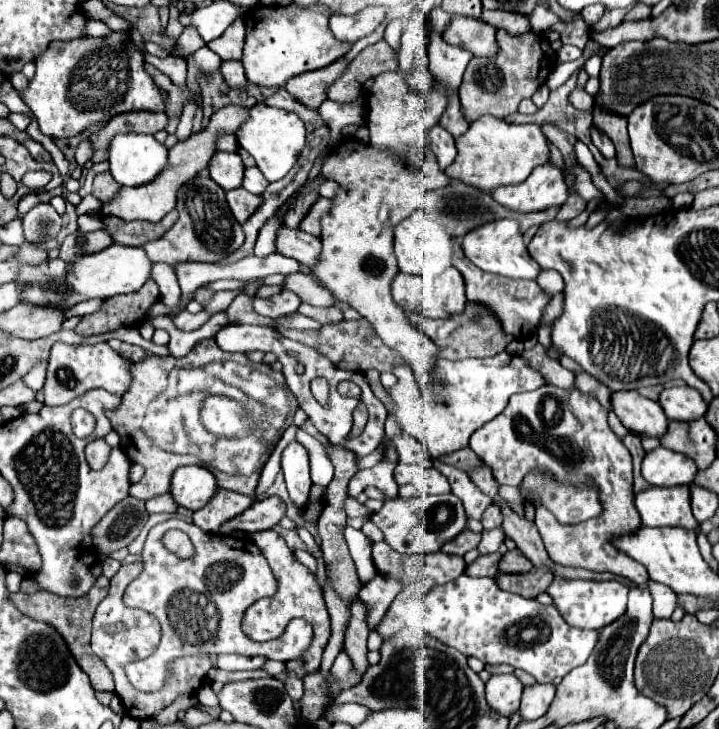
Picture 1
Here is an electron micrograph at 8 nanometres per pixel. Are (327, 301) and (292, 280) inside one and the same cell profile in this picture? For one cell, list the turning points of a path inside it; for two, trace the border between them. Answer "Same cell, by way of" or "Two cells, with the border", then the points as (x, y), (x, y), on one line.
Same cell, by way of (309, 288)

